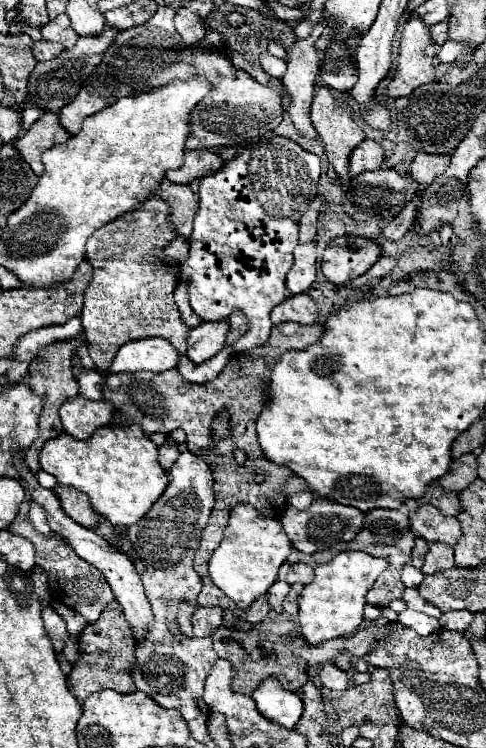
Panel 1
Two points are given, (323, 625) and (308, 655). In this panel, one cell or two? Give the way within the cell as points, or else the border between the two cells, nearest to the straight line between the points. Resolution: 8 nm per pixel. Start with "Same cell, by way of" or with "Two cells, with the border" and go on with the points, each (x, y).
Two cells, with the border (296, 618), (303, 637), (312, 646), (317, 646), (324, 641), (349, 636)

